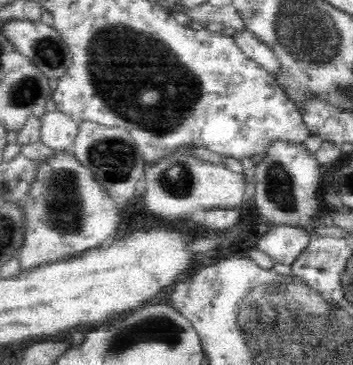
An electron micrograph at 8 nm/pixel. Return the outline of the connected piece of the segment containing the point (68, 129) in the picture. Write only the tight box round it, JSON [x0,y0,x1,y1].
[40,112,78,150]

